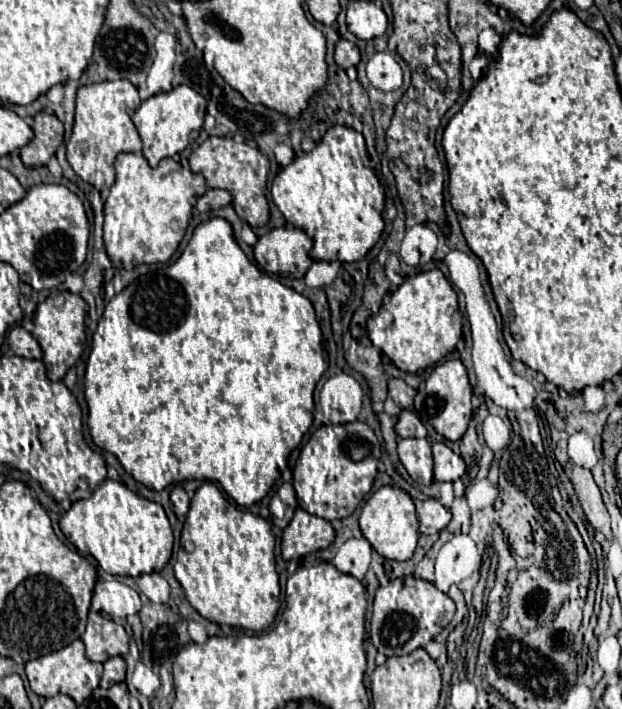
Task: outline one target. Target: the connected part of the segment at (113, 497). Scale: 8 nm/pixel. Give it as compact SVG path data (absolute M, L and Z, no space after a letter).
M104 480L90 498L74 502L72 508L60 518L60 530L80 552L92 554L96 558L96 562L100 564L100 568L114 576L136 578L140 574L160 572L172 554L172 528L170 528L164 508L156 502L150 502L150 500L130 492L118 480Z

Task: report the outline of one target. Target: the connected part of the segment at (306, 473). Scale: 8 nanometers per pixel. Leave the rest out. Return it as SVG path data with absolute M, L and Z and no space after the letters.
M364 422L320 426L302 446L293 468L293 487L302 510L324 520L346 518L370 492L378 472L380 442Z

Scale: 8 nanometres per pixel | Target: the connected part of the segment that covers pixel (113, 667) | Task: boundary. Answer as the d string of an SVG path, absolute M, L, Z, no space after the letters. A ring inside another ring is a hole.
M122 656L108 658L104 662L104 674L102 674L102 680L100 680L100 688L118 684L118 682L124 680L124 676L126 676L126 662L124 662L124 658Z

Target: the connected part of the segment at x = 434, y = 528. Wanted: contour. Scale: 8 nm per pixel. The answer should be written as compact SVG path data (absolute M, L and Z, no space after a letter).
M426 498L418 504L418 522L422 534L438 534L450 522L450 510L446 510L438 500Z

